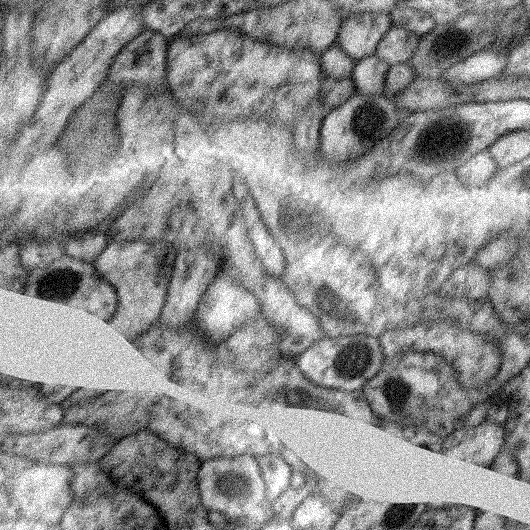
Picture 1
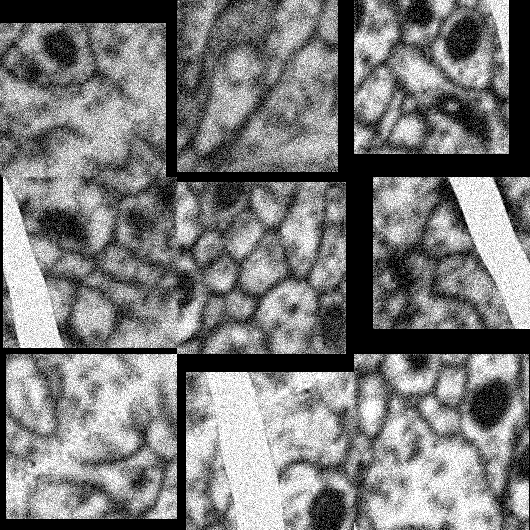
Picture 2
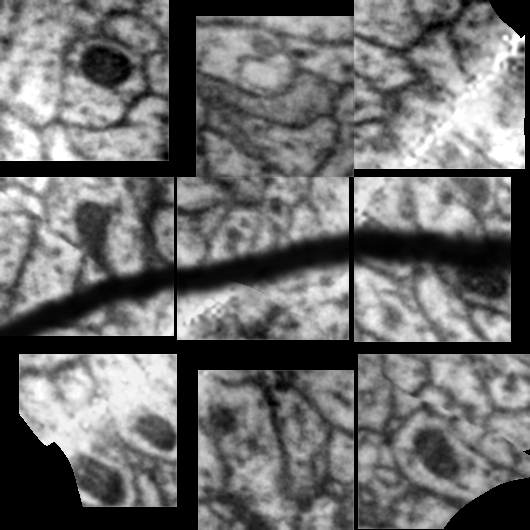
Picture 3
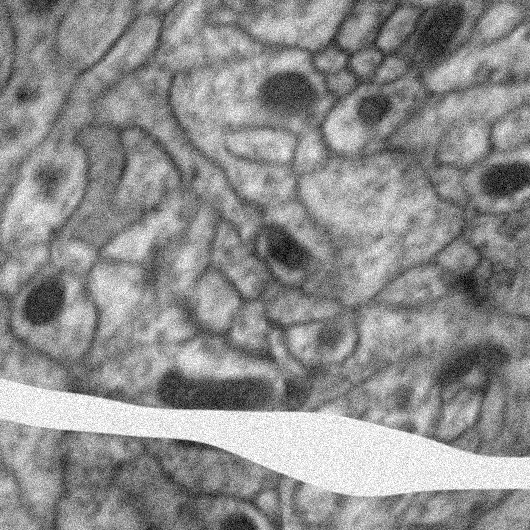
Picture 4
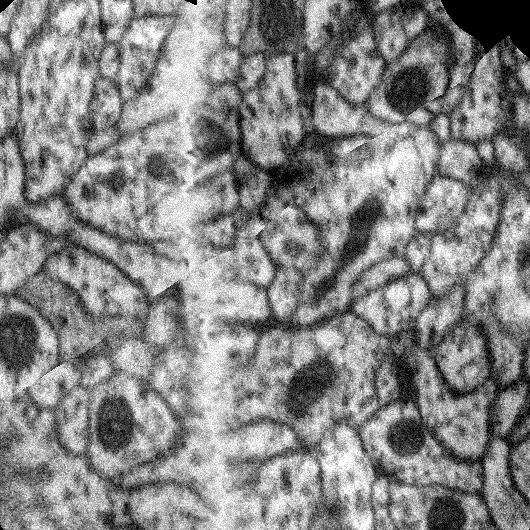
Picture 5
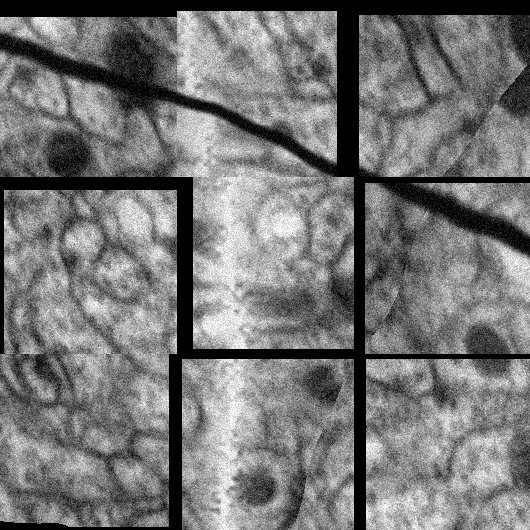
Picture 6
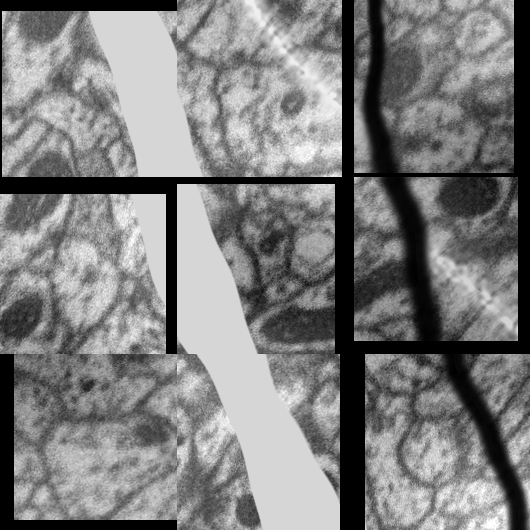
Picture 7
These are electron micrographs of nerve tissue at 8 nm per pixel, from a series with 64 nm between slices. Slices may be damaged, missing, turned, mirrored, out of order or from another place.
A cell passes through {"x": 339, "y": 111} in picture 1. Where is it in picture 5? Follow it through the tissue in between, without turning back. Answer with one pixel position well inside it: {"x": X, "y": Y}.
{"x": 276, "y": 114}

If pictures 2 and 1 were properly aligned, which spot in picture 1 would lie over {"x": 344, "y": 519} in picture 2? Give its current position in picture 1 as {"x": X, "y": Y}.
{"x": 42, "y": 272}

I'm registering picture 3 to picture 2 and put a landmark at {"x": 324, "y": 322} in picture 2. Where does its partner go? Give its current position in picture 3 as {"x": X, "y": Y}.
{"x": 471, "y": 200}

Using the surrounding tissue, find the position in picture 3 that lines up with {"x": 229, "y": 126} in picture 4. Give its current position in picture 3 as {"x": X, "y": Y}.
{"x": 315, "y": 218}

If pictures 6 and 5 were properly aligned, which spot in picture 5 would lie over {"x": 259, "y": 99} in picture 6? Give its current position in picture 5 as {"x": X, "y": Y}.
{"x": 160, "y": 125}

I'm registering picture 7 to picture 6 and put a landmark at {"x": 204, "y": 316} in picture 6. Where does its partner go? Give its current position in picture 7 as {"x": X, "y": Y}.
{"x": 416, "y": 361}

